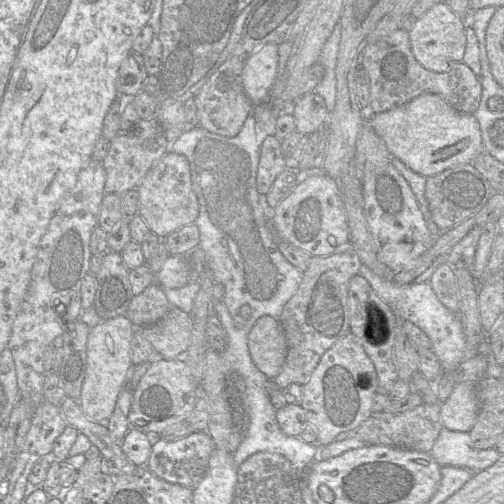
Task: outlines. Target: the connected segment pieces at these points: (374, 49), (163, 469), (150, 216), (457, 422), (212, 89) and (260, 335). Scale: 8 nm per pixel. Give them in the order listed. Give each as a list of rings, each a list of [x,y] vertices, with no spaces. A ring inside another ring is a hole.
[[[402,28],[376,42],[368,42],[362,54],[363,66],[370,79],[370,106],[365,115],[374,115],[402,106],[422,93],[440,95],[461,113],[474,114],[480,104],[482,84],[465,63],[457,63],[443,73],[424,68],[411,51],[409,32]]]
[[[193,432],[176,441],[165,441],[153,436],[151,438],[153,445],[146,468],[166,482],[179,484],[193,490],[206,475],[210,457],[216,449],[208,432]]]
[[[169,150],[151,167],[136,189],[140,196],[138,214],[158,237],[166,238],[181,227],[195,223],[199,201],[192,186],[189,161],[184,155]]]
[[[477,383],[456,384],[451,395],[441,403],[440,420],[445,429],[469,432],[479,412]]]
[[[232,56],[207,81],[195,97],[199,126],[209,132],[235,137],[246,119],[253,114],[254,105],[243,86],[243,69],[246,61]]]
[[[260,317],[248,334],[248,347],[255,366],[268,379],[280,374],[286,359],[286,337],[279,319]]]

